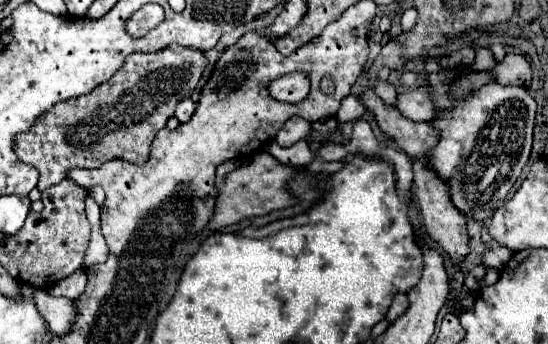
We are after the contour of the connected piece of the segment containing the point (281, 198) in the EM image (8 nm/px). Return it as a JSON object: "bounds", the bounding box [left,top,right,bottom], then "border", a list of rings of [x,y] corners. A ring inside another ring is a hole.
{"bounds":[206,151,296,233],"border":[[[260,151],[250,165],[242,165],[224,177],[224,183],[220,185],[220,189],[216,193],[214,215],[210,217],[206,229],[216,233],[216,231],[236,225],[244,219],[254,219],[258,215],[268,215],[270,211],[294,205],[296,199],[286,191],[286,183],[292,177],[292,173],[294,173],[292,167],[282,165],[272,155]]]}

